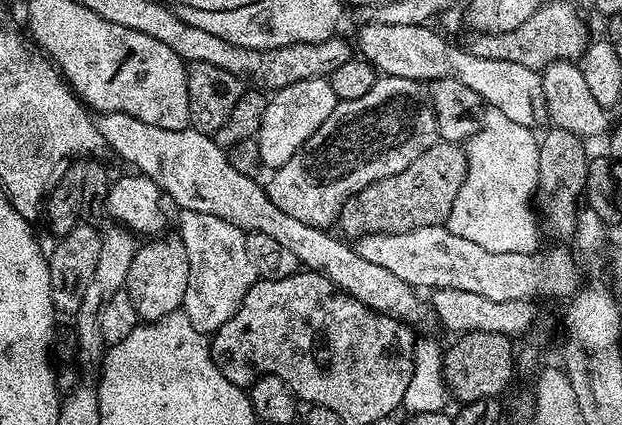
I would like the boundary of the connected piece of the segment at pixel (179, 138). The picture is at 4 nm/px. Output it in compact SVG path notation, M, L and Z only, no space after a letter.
M100 112L94 116L94 123L99 133L103 135L106 146L115 151L123 160L127 161L136 172L155 181L160 190L178 206L180 210L206 213L213 217L220 217L228 224L248 233L259 231L275 237L279 245L284 246L295 254L298 264L308 270L319 271L328 276L338 288L354 296L358 301L368 305L369 308L383 312L393 318L397 318L412 327L423 327L434 324L434 316L430 304L419 299L420 295L409 283L400 281L399 277L390 273L387 269L374 265L360 257L354 246L346 240L340 239L336 234L324 228L309 226L298 221L295 217L288 216L281 209L276 208L271 201L268 190L257 179L249 178L246 174L238 173L231 165L226 150L217 146L212 136L199 133L192 127L183 130L159 129L157 125L149 125L147 122L131 117L125 113Z

